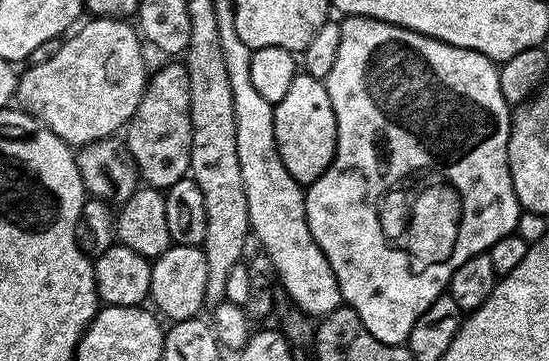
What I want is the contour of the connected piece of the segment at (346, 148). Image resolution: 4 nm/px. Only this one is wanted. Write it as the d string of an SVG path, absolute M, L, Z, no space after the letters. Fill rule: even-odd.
M346 16L340 23L340 50L336 50L336 63L324 81L328 98L332 98L332 110L336 114L336 150L328 170L324 170L324 174L320 174L320 178L316 178L316 182L305 189L306 221L312 238L332 266L332 274L340 286L345 307L354 308L356 314L360 314L360 322L364 322L364 330L368 330L368 334L380 342L405 345L420 314L424 314L424 310L428 310L428 306L432 306L432 302L436 302L436 298L449 289L452 274L456 274L456 270L464 266L468 258L489 253L493 244L500 243L509 232L511 235L518 227L520 207L513 190L508 160L512 108L507 104L504 94L500 94L498 69L499 65L495 61L476 50L452 46L443 40L414 32L411 28L401 28L398 24L373 20L367 16ZM378 236L464 236L464 252L454 252L452 262L448 262L452 266L434 266L430 268L430 274L406 276L400 274L404 268L390 266L392 256L388 252L382 252L382 242L378 242Z

